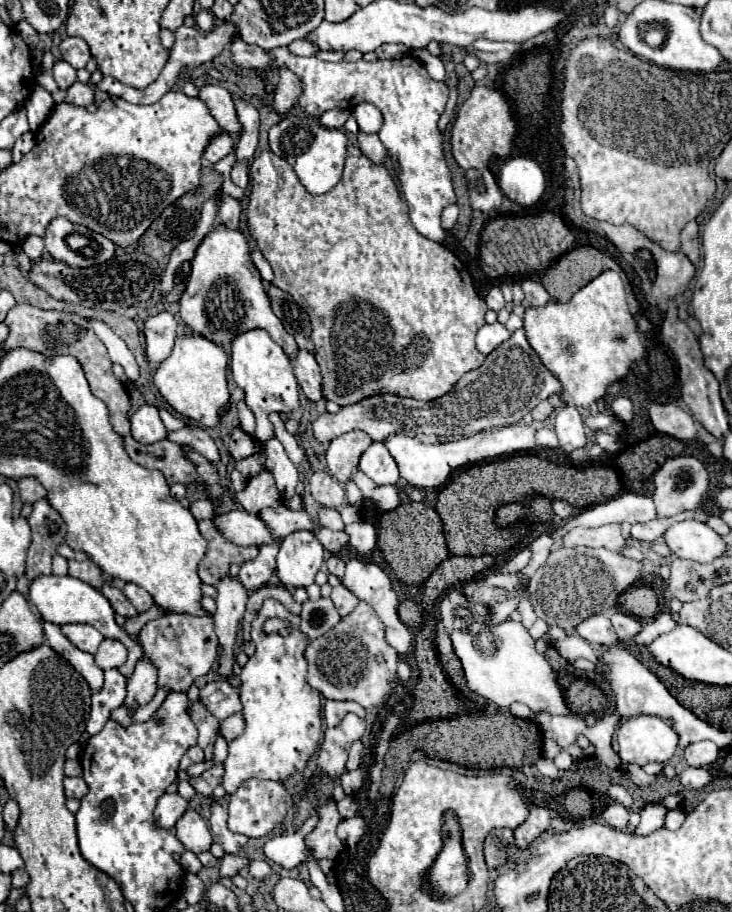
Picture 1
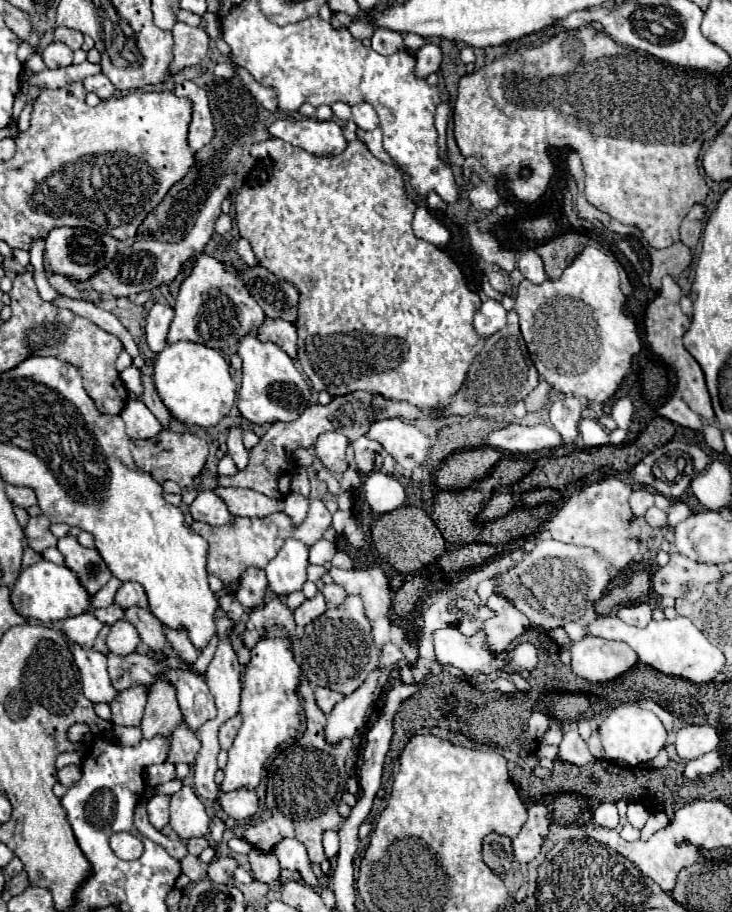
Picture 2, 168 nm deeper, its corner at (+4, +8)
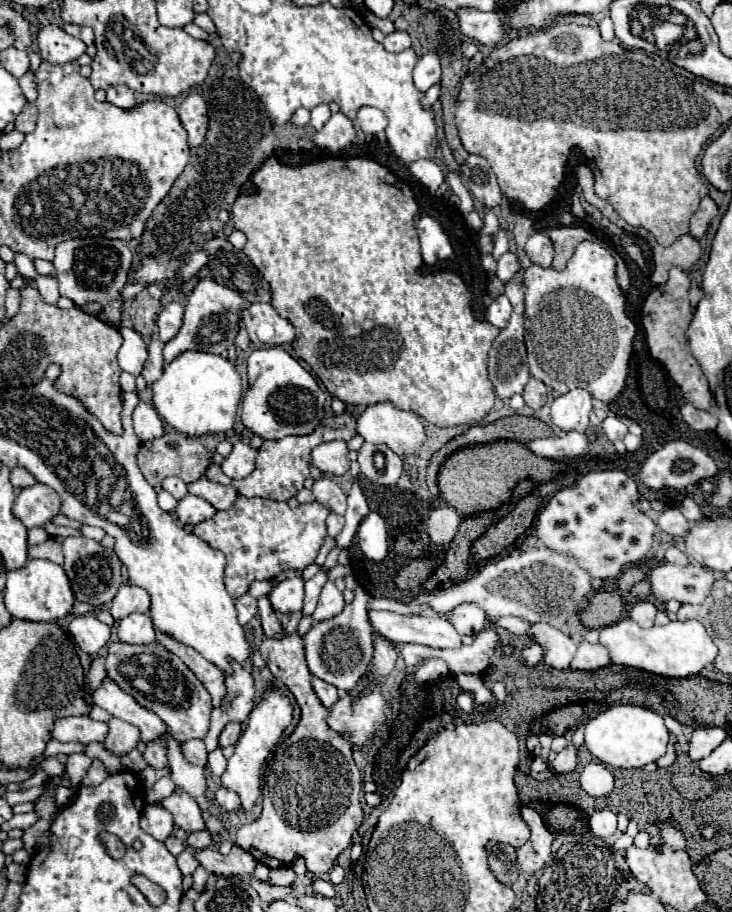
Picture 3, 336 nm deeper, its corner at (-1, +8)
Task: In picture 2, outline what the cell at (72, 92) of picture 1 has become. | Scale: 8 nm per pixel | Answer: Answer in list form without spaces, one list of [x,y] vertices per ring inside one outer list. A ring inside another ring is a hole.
[[[93,75],[93,77],[87,77],[83,79],[83,85],[87,91],[93,91],[95,95],[99,95],[101,99],[111,99],[117,89],[113,87],[113,83],[105,77],[105,75]]]

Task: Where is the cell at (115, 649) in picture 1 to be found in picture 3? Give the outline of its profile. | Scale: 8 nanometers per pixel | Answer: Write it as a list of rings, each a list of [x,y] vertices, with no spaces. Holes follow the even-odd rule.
[[[128,615],[118,623],[118,639],[128,645],[146,645],[154,641],[154,625],[148,615]]]

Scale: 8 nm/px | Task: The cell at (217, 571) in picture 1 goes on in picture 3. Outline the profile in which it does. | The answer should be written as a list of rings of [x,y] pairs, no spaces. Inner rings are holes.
[[[238,497],[238,501],[226,509],[218,511],[212,519],[202,521],[194,527],[194,535],[202,537],[206,543],[210,543],[214,549],[220,549],[226,555],[226,571],[224,571],[224,585],[226,591],[230,593],[232,599],[240,597],[246,593],[248,585],[256,579],[270,581],[278,571],[282,569],[292,569],[292,571],[304,571],[306,565],[314,563],[324,537],[326,537],[326,519],[328,519],[328,509],[320,503],[306,503],[290,509],[286,503],[272,501],[272,499],[262,499],[262,497]]]

